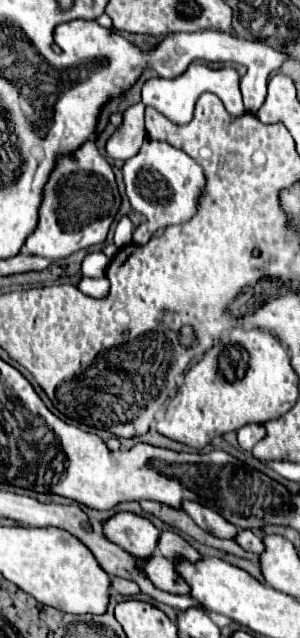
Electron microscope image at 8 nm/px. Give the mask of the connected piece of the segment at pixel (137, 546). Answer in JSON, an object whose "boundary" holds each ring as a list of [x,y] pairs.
{"boundary":[[[124,511],[104,523],[104,535],[136,559],[148,561],[156,551],[160,531],[146,517]]]}

